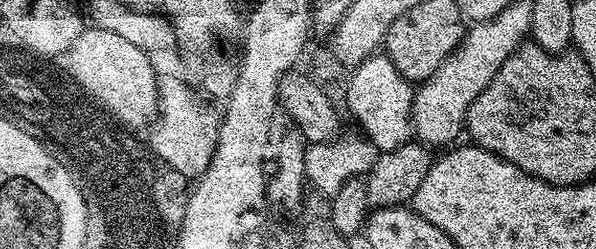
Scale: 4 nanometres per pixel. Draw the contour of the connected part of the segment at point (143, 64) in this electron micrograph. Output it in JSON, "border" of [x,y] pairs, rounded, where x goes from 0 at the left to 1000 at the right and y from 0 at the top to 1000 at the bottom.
{"border":[[[149,104],[114,205],[111,285],[141,378],[161,402],[190,482],[203,478],[221,510],[247,514],[260,482],[262,430],[268,418],[265,285],[248,237],[253,237],[250,209],[232,197],[232,181],[218,181],[211,149],[185,133],[185,116]]]}

